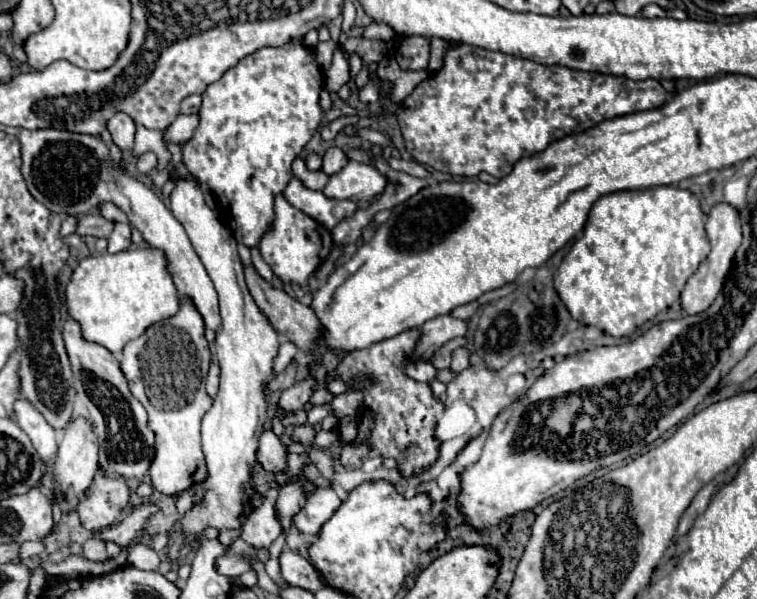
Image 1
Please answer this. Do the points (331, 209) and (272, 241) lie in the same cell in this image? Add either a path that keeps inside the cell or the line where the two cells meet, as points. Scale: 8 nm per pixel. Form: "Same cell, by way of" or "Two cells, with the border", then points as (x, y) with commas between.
Two cells, with the border (283, 193), (285, 198), (295, 208), (304, 212), (307, 216), (311, 216), (312, 219), (315, 219), (319, 224), (323, 224), (325, 228), (331, 231)

